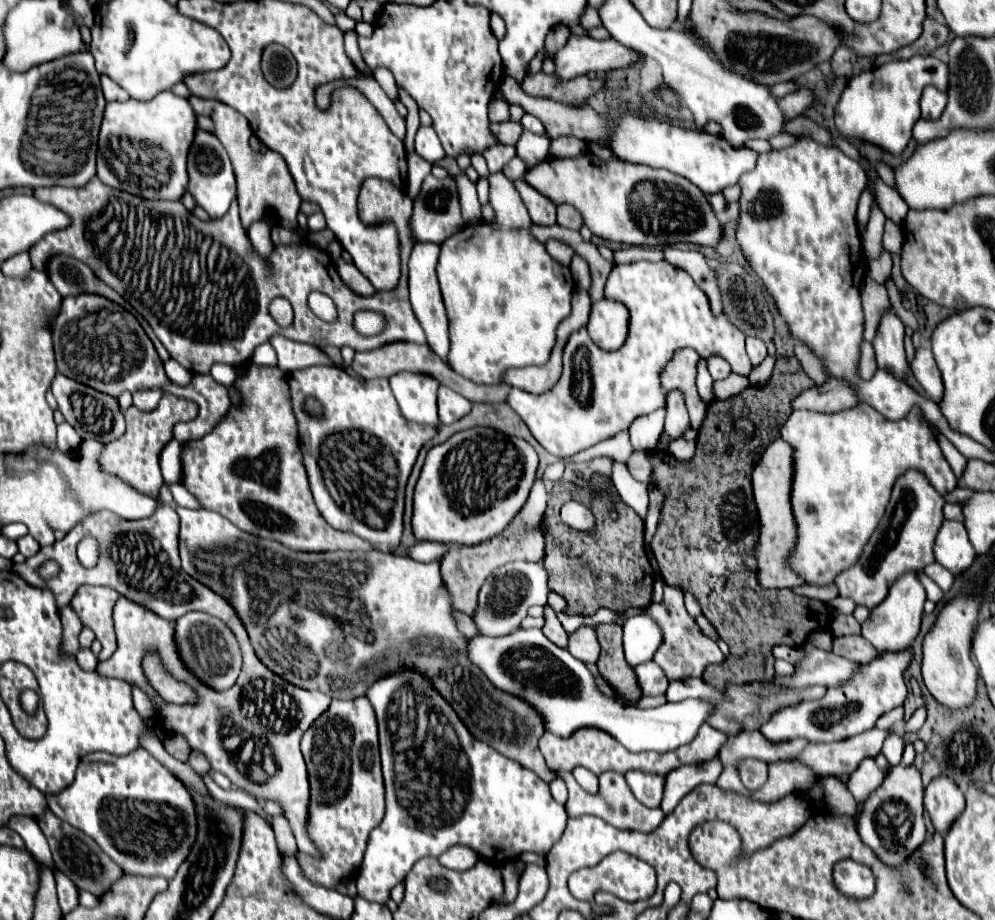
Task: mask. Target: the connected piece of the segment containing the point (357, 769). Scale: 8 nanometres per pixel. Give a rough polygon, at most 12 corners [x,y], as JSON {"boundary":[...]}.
{"boundary":[[332,700],[306,730],[314,884],[354,878],[384,818],[376,714]]}

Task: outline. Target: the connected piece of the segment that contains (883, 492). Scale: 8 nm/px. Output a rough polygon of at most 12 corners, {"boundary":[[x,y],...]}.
{"boundary":[[918,406],[794,410],[790,564],[858,560],[900,474],[956,476]]}

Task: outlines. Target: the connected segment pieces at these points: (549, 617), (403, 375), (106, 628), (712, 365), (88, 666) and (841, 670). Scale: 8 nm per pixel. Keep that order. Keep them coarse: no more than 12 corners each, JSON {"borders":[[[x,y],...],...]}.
{"borders":[[[546,606],[542,632],[560,648],[568,634],[556,620],[556,612]],[[400,372],[390,388],[408,422],[432,428],[438,382]],[[80,586],[70,606],[102,644],[116,650],[112,608],[116,590]],[[718,354],[708,358],[708,372],[718,380],[728,378],[732,370]],[[80,648],[76,660],[84,670],[94,670],[98,658],[90,648]],[[802,648],[792,678],[774,676],[770,684],[796,688],[844,684],[860,668],[836,654]]]}

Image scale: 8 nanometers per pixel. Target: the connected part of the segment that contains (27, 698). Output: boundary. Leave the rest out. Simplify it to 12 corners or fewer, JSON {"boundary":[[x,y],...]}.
{"boundary":[[32,690],[20,694],[20,706],[28,714],[38,710],[38,694]]}

